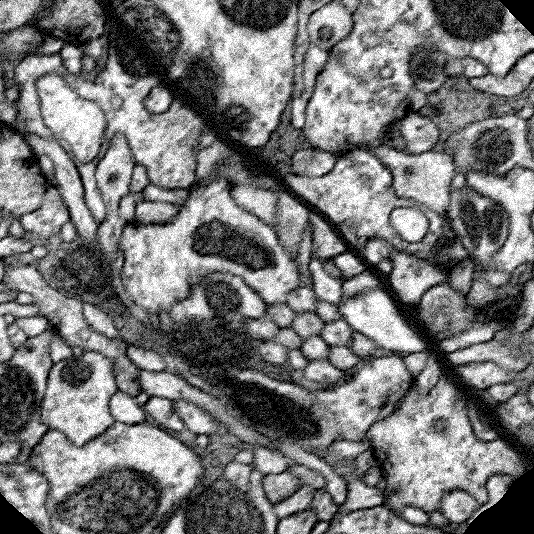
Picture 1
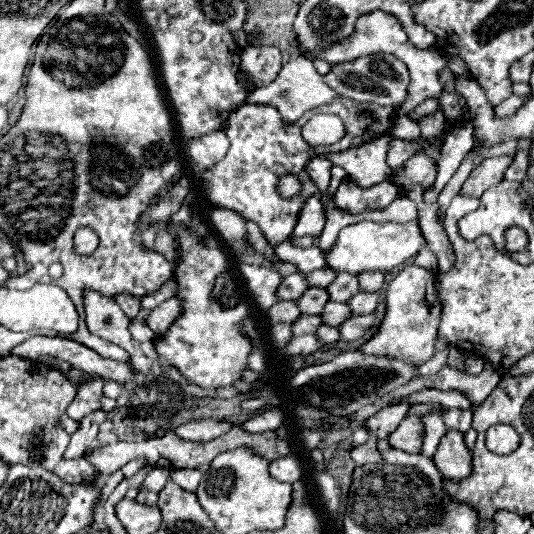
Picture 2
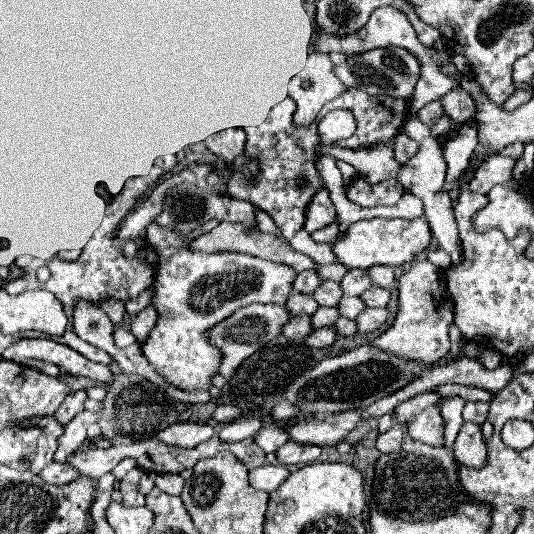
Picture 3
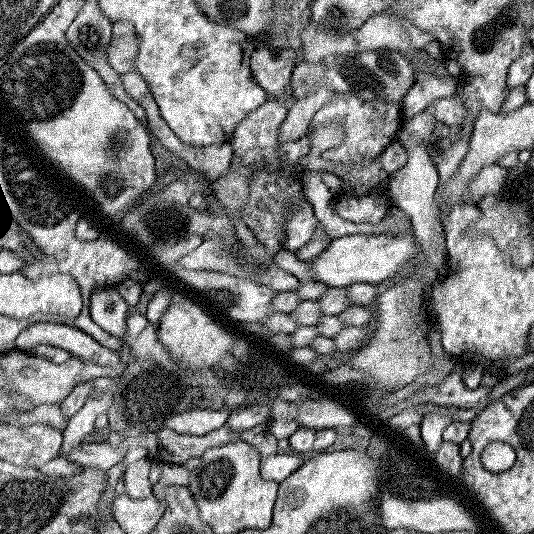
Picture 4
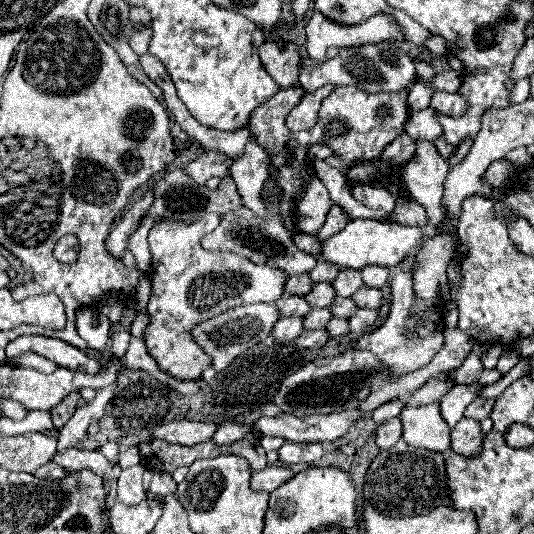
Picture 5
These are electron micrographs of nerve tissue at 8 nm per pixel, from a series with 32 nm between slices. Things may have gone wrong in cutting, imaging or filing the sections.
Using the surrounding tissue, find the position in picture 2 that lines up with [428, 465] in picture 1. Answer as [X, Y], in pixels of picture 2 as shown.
[508, 318]

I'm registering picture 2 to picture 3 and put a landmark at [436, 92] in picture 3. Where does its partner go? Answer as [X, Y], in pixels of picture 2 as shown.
[428, 95]

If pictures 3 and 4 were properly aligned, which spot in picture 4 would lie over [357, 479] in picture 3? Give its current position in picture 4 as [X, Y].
[372, 463]

